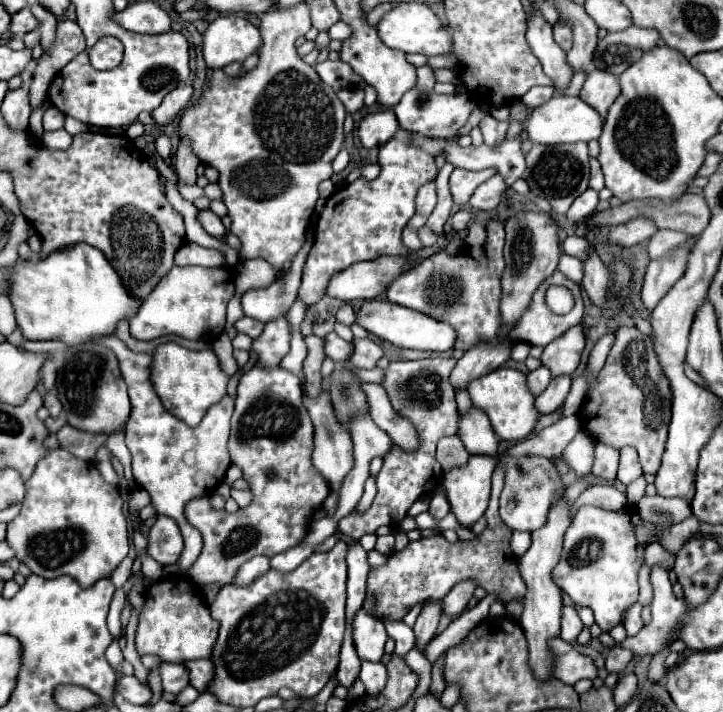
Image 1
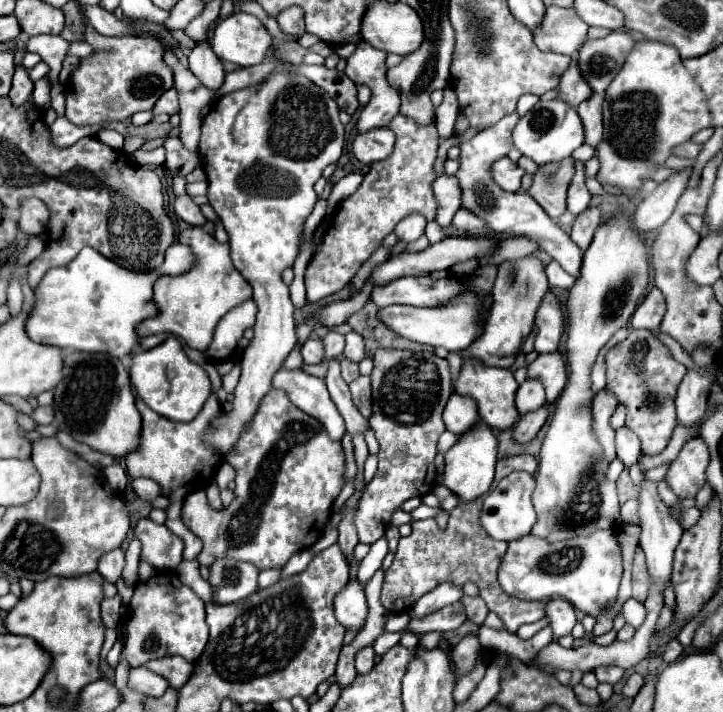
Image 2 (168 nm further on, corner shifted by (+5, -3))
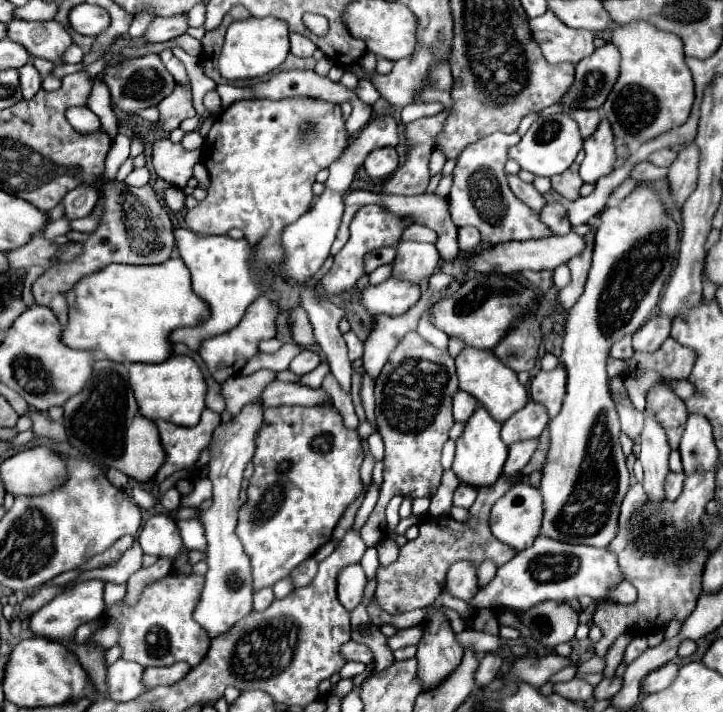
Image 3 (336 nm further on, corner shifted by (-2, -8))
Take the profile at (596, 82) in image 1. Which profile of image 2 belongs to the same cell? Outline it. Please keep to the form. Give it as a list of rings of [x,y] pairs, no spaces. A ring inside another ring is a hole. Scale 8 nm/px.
[[[594,93],[578,109],[578,115],[580,115],[582,125],[584,125],[584,143],[594,147],[594,149],[602,141],[602,101],[604,101],[604,95]]]

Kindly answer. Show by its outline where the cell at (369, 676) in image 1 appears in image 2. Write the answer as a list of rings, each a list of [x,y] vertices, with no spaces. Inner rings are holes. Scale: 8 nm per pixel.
[[[362,647],[356,653],[356,669],[358,673],[368,673],[368,669],[374,667],[374,649],[372,647]]]

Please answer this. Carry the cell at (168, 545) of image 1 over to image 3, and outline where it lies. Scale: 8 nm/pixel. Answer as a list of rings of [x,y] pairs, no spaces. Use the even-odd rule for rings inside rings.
[[[155,514],[145,522],[145,526],[139,534],[139,544],[141,544],[145,554],[153,554],[153,556],[159,556],[159,558],[175,560],[185,550],[187,560],[191,564],[203,560],[201,552],[197,552],[197,550],[193,552],[193,550],[187,550],[183,546],[177,524],[165,514]]]

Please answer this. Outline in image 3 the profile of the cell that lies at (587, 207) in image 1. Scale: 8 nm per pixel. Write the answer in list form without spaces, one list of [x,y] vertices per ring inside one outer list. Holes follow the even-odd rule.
[[[571,164],[563,174],[557,174],[551,178],[553,190],[559,192],[565,200],[573,202],[579,198],[579,188],[583,186],[583,180],[579,178],[579,164]]]

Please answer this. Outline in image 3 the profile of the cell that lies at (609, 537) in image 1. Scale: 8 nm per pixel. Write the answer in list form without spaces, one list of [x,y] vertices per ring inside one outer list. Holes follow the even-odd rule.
[[[537,536],[531,548],[525,548],[515,554],[515,558],[503,564],[497,570],[497,576],[481,588],[473,600],[469,600],[471,608],[511,608],[511,610],[529,610],[539,602],[547,600],[573,600],[581,596],[589,596],[593,600],[605,600],[609,590],[623,582],[623,572],[619,570],[619,562],[609,548],[595,546],[575,546],[567,542],[557,542],[547,536]]]

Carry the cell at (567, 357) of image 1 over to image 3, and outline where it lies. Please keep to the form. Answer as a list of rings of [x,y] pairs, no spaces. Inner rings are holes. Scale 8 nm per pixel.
[[[557,366],[551,372],[541,370],[533,380],[531,380],[531,400],[545,404],[549,416],[557,416],[561,410],[561,402],[565,396],[565,384],[567,382],[567,372],[563,366]]]

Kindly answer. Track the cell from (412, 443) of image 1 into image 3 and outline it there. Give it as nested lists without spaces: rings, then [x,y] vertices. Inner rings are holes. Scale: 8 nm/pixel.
[[[425,290],[421,294],[419,304],[415,304],[403,316],[395,316],[395,318],[385,316],[385,314],[375,316],[375,330],[365,342],[365,356],[363,356],[363,368],[371,376],[371,380],[375,380],[379,376],[379,372],[383,369],[383,364],[387,362],[389,354],[399,344],[399,340],[407,332],[417,328],[421,312],[427,308],[429,300],[431,300],[431,290]]]

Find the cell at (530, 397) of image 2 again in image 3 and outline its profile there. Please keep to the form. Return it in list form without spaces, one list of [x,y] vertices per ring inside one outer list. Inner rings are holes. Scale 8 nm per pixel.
[[[529,400],[523,410],[513,414],[503,424],[501,438],[505,444],[513,444],[513,442],[519,442],[525,438],[537,438],[545,430],[547,422],[549,422],[547,410],[543,410],[543,406],[539,406],[539,402]]]

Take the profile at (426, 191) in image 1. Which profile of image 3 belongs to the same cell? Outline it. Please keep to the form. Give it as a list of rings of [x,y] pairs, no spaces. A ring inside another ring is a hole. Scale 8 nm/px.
[[[401,242],[397,246],[397,256],[393,260],[393,276],[419,284],[421,278],[429,278],[439,264],[439,252],[435,244],[423,242]]]

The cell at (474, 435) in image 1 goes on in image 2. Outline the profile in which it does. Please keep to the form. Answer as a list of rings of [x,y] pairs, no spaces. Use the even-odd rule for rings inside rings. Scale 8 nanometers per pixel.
[[[452,393],[450,401],[444,409],[444,425],[448,431],[462,435],[464,431],[468,431],[472,425],[478,423],[478,413],[476,413],[476,401],[472,401],[470,397]]]

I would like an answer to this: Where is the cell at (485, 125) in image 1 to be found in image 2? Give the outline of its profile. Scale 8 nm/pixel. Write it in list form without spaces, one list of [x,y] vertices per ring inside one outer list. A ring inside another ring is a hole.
[[[510,113],[510,117],[500,119],[496,125],[480,131],[472,139],[464,141],[460,145],[460,169],[456,171],[460,189],[462,189],[462,205],[476,217],[480,217],[488,229],[496,233],[508,233],[508,235],[524,235],[530,241],[536,241],[542,251],[546,251],[554,261],[562,265],[564,271],[578,277],[580,265],[582,265],[582,251],[572,243],[572,239],[560,229],[558,223],[554,223],[544,209],[528,195],[528,193],[510,193],[500,189],[500,185],[492,179],[492,163],[496,159],[502,159],[512,149],[512,129],[518,123],[518,113]]]

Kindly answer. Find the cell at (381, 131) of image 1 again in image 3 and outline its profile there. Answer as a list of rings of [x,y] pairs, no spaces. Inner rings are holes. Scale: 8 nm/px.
[[[395,148],[373,150],[365,160],[365,170],[371,178],[387,178],[395,172],[397,166],[399,166],[399,156]]]

